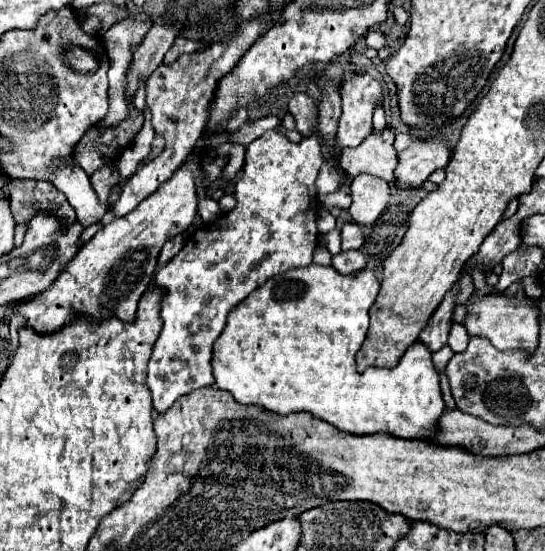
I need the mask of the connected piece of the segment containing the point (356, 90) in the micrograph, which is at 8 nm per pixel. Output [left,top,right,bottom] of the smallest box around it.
[338,74,382,148]

